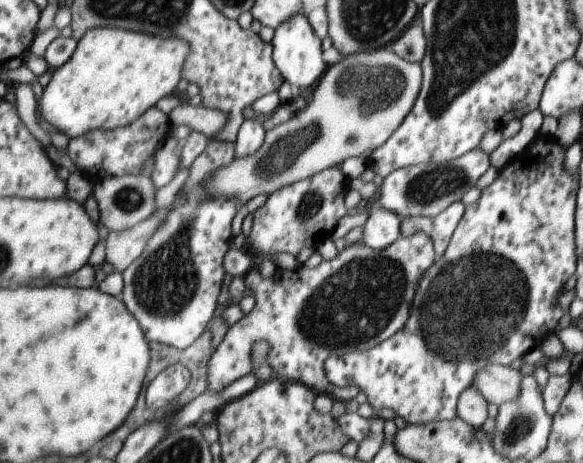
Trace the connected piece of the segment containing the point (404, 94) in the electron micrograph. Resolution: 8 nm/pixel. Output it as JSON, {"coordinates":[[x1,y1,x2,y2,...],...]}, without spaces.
{"coordinates":[[389,46,373,51,360,51,343,56,325,71,320,83,312,91,312,100,306,107,291,115,287,121,264,131,261,147,247,157,232,159,225,167,219,167,205,181,205,191,213,199,217,195,237,197,246,203,257,195,269,195,274,191,311,177,319,171,339,166,344,159,361,156,365,149,375,149,385,143,400,126,415,105,417,94,423,82,423,69,420,64,408,62,393,53]]}

